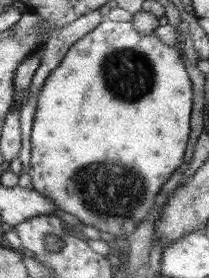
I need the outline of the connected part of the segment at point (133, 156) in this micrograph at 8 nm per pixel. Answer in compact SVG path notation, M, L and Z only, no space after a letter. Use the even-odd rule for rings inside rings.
M110 19L103 20L92 32L80 38L68 52L60 65L50 73L39 89L38 107L34 114L31 131L31 159L30 171L27 173L32 179L36 192L46 196L60 210L73 214L84 225L94 226L102 232L109 232L117 236L128 236L143 219L150 217L149 213L154 206L154 200L163 185L180 167L186 152L186 142L190 134L190 120L193 106L192 82L186 71L184 60L176 47L162 43L155 35L142 35L136 32L131 22L116 22Z

